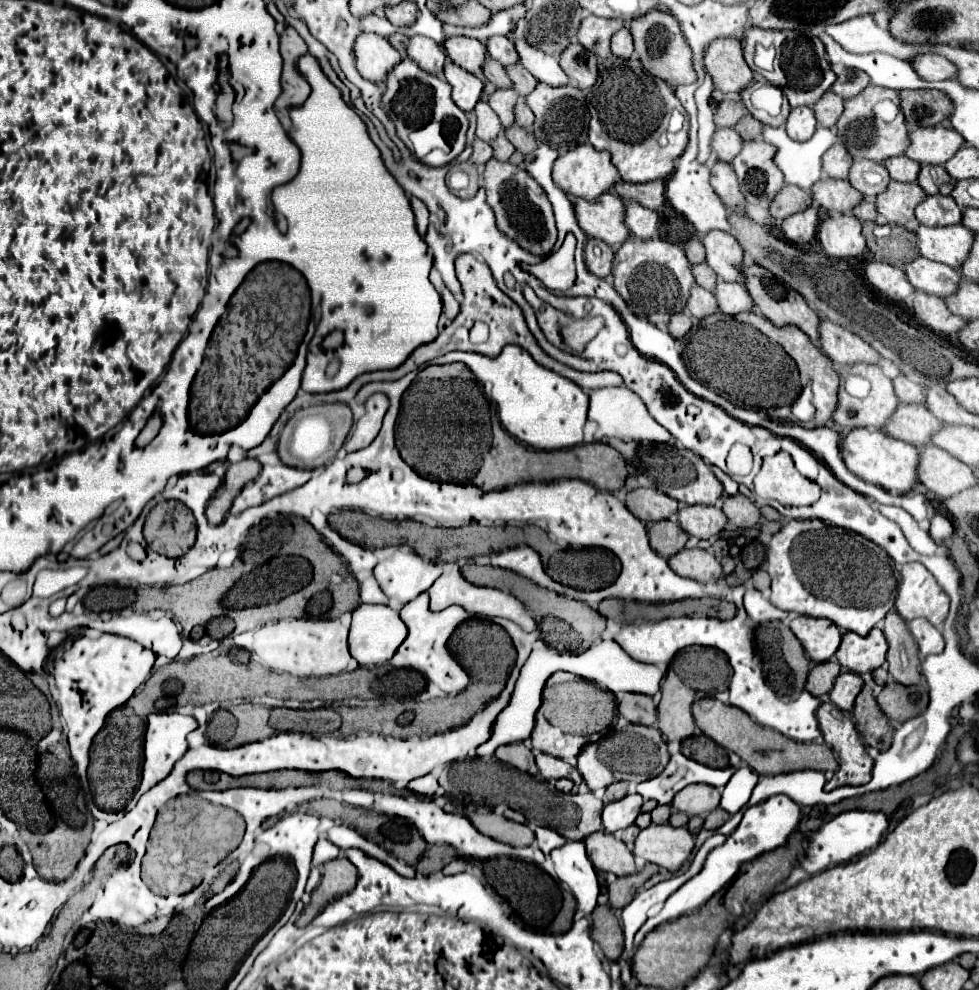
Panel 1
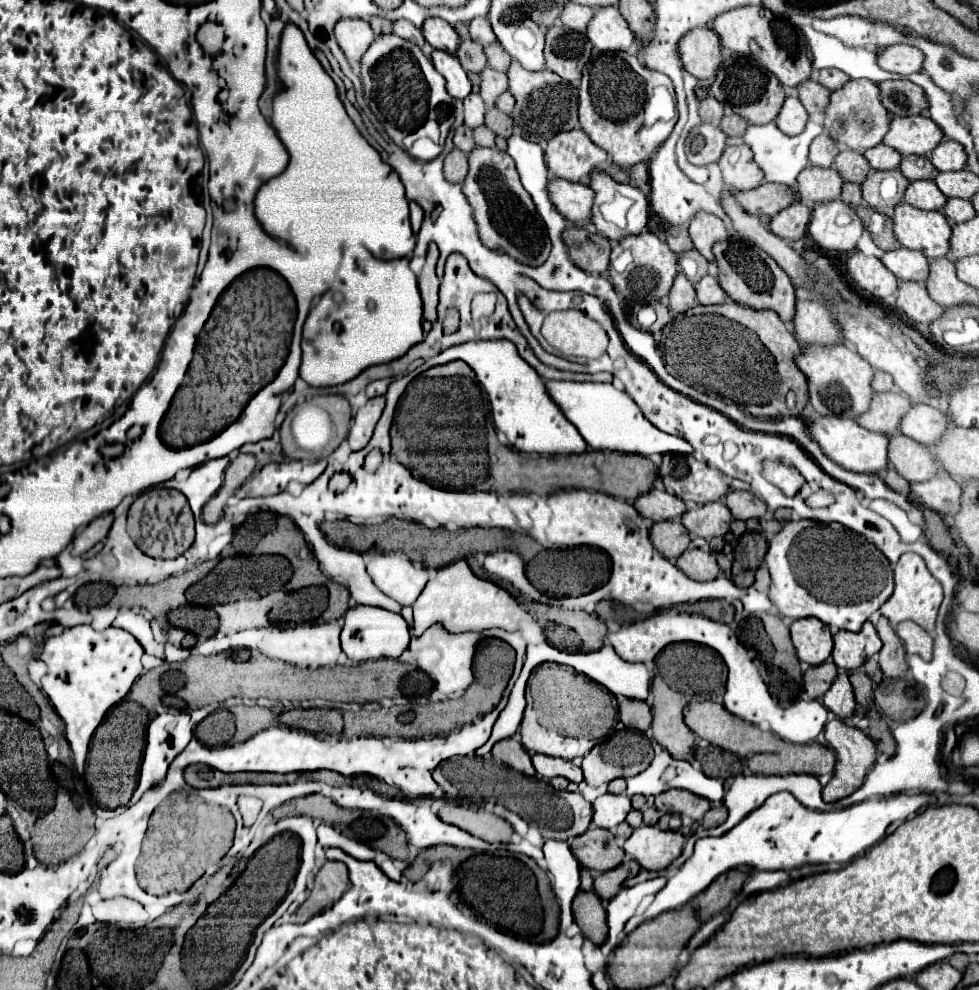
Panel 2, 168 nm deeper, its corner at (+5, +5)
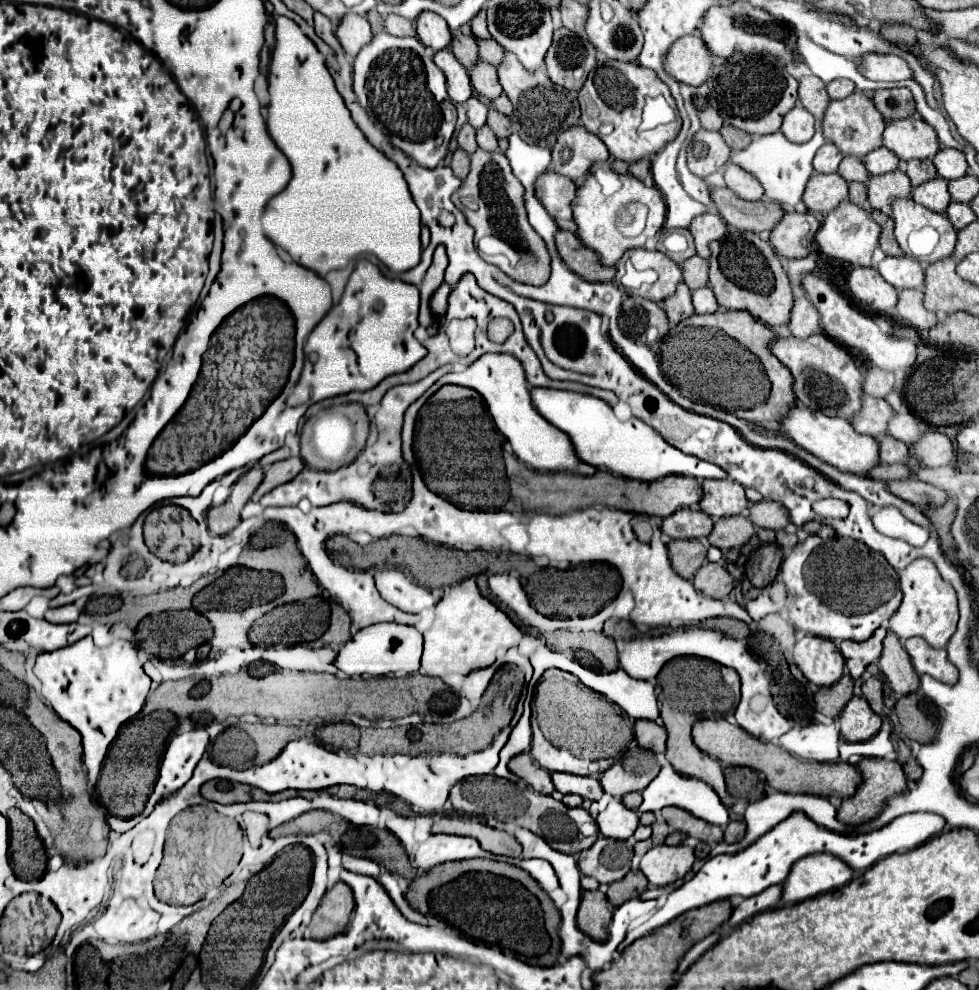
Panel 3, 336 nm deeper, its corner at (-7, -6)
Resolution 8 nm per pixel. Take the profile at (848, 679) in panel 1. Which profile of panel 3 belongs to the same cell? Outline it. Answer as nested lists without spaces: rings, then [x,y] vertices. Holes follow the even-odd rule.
[[[854,696],[840,712],[840,736],[846,742],[864,742],[876,736],[882,720],[862,696]]]

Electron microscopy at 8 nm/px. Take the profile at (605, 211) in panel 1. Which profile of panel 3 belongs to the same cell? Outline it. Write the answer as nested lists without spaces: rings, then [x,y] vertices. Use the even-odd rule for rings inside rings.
[[[548,170],[536,180],[536,198],[554,220],[572,220],[572,200],[576,198],[576,184],[566,176]]]

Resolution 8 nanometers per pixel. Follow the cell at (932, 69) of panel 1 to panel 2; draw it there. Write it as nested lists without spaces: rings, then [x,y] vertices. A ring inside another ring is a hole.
[[[892,45],[878,53],[878,65],[892,73],[912,75],[920,73],[924,63],[924,53],[920,49],[914,49],[912,45]]]

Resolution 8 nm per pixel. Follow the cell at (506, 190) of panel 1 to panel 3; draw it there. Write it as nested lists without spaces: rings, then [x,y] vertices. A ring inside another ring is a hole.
[[[478,148],[470,156],[470,160],[472,160],[470,172],[468,172],[466,180],[462,182],[462,186],[454,192],[452,200],[458,206],[458,210],[466,216],[468,224],[476,230],[476,240],[480,240],[482,236],[504,238],[514,248],[518,248],[518,252],[522,254],[522,260],[518,262],[518,266],[514,266],[510,278],[516,282],[522,282],[522,284],[532,284],[532,286],[546,284],[546,280],[550,278],[550,256],[544,246],[544,240],[528,224],[526,210],[524,210],[524,198],[522,198],[524,188],[512,174],[508,158],[500,150],[486,152],[486,150]],[[500,164],[504,164],[504,168]],[[466,196],[472,196],[476,200],[478,210],[470,210],[460,202],[460,198],[466,198]]]

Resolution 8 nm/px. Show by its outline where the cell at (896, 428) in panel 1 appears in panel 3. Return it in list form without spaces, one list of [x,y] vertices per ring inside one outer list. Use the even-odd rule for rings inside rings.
[[[868,394],[862,396],[862,408],[856,416],[852,416],[850,424],[858,434],[868,434],[880,438],[886,434],[886,424],[892,418],[892,408],[884,398],[872,398]]]

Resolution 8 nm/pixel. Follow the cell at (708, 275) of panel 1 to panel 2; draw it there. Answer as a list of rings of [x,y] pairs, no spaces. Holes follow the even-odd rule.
[[[696,249],[688,251],[688,253],[680,253],[678,255],[680,261],[680,271],[688,277],[688,281],[696,283],[700,281],[700,277],[704,277],[708,273],[708,261],[704,257],[700,257],[700,253],[696,253]]]

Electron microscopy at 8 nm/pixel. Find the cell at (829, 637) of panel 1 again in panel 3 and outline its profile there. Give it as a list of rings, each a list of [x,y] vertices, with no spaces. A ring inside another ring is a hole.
[[[804,636],[794,646],[794,662],[816,686],[832,686],[844,674],[844,656],[832,640]]]

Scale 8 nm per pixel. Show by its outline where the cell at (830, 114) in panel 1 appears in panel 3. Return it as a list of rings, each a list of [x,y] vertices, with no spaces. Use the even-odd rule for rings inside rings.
[[[804,76],[800,80],[800,94],[798,94],[800,104],[812,114],[812,116],[824,116],[824,110],[830,102],[828,94],[826,94],[826,84],[818,78],[818,76]]]

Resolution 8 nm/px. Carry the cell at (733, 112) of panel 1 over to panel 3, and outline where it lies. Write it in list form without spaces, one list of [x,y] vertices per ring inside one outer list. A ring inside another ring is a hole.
[[[704,108],[700,114],[700,124],[706,130],[720,130],[722,128],[722,118],[718,116],[718,112],[714,108]]]

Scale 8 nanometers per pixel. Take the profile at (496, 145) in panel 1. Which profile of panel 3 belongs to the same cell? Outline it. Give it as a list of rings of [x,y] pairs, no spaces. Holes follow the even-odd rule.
[[[488,126],[476,130],[476,140],[478,140],[478,146],[480,146],[482,150],[488,150],[488,152],[490,152],[490,150],[498,150],[498,140],[496,140],[494,132],[492,132]]]

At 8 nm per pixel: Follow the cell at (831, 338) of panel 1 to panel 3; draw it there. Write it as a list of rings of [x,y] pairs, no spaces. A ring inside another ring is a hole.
[[[796,296],[792,306],[792,316],[788,320],[788,330],[796,338],[808,338],[820,334],[820,314],[806,296]]]

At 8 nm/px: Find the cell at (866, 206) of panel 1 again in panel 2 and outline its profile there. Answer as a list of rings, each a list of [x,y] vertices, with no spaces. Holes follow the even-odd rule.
[[[844,183],[844,187],[842,187],[842,201],[846,205],[850,205],[852,209],[860,207],[862,205],[862,191],[860,191],[860,187],[854,185],[854,183]]]

